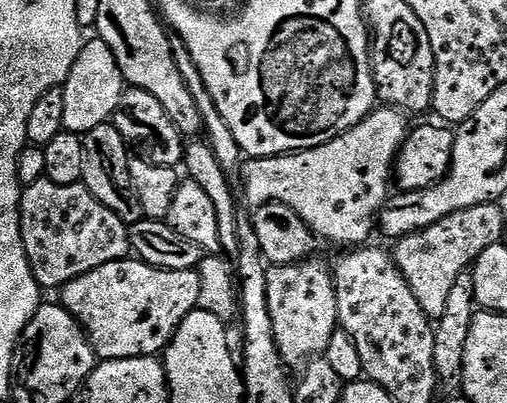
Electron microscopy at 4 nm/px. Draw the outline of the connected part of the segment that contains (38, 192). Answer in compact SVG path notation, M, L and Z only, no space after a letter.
M45 175L39 176L39 181L23 188L18 210L26 258L32 267L32 275L43 290L61 290L62 286L72 283L72 279L88 271L96 271L96 267L104 267L104 263L125 261L131 256L127 222L122 221L116 211L108 211L108 207L104 207L104 203L100 203L100 199L96 199L84 184L61 185L52 183Z

